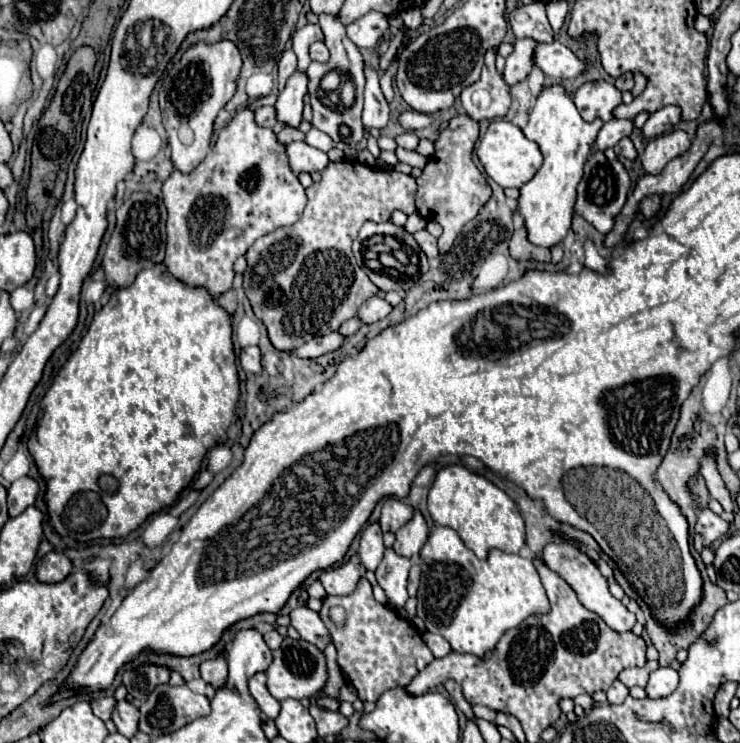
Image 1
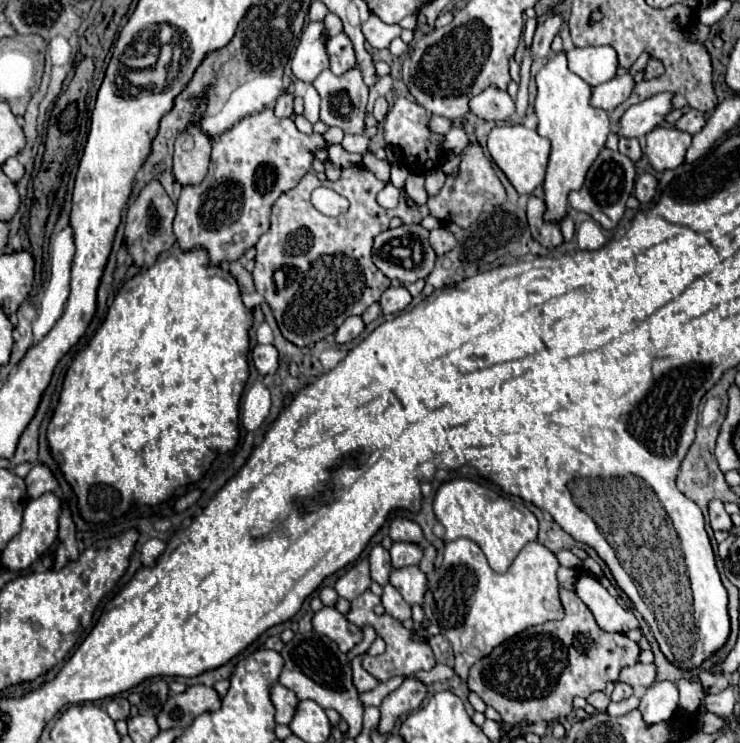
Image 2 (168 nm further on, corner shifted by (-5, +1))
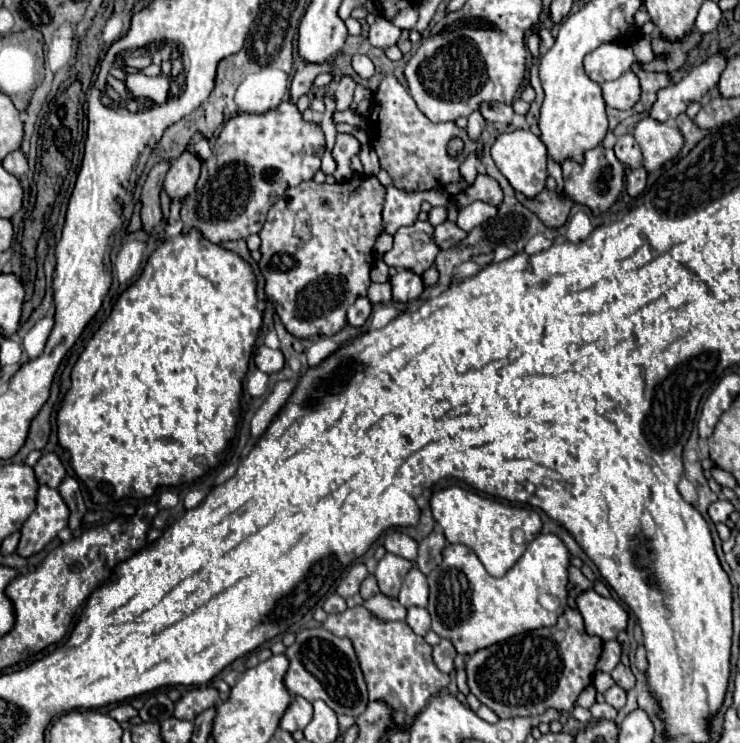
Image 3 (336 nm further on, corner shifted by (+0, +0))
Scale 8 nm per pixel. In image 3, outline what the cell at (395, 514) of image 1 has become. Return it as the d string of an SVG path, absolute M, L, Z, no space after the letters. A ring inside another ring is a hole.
M393 530L385 536L385 542L383 546L387 548L387 552L393 552L397 556L403 556L407 560L415 560L417 558L417 542L407 536L405 532L399 532L399 530Z

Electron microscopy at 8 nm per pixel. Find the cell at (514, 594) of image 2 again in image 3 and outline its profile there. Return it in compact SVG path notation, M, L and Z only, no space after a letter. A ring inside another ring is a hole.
M539 534L527 544L525 554L503 576L493 578L481 560L463 544L447 544L443 562L427 576L429 604L427 612L433 620L433 632L453 642L455 650L471 656L485 646L493 646L511 636L553 626L567 604L567 566L569 552L559 536Z

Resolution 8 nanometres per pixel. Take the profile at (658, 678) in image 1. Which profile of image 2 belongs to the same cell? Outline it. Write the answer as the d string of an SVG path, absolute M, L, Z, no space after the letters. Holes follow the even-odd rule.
M654 683L646 689L644 697L640 699L638 711L642 713L644 723L656 725L656 723L672 723L672 719L678 715L678 687L676 683Z

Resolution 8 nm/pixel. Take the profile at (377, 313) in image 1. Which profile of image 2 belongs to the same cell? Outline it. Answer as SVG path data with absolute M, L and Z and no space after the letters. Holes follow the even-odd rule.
M406 285L388 287L388 291L384 291L384 295L382 295L382 299L380 299L380 303L382 303L382 307L384 307L384 315L402 311L410 301L412 301L412 295L410 295L410 291L406 289Z

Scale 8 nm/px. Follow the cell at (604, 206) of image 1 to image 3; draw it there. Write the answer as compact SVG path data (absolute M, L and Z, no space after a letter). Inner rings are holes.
M603 146L591 148L585 152L585 162L577 164L573 160L563 162L563 178L565 178L565 192L571 196L571 202L583 204L591 210L593 216L605 214L615 200L619 198L623 184L625 184L625 166L615 158L613 150L607 150Z

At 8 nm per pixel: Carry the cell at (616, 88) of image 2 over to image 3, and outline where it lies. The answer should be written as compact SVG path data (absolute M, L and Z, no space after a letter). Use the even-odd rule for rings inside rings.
M625 72L621 78L613 82L603 82L603 100L607 106L617 110L631 110L633 104L639 100L639 78L635 72Z

